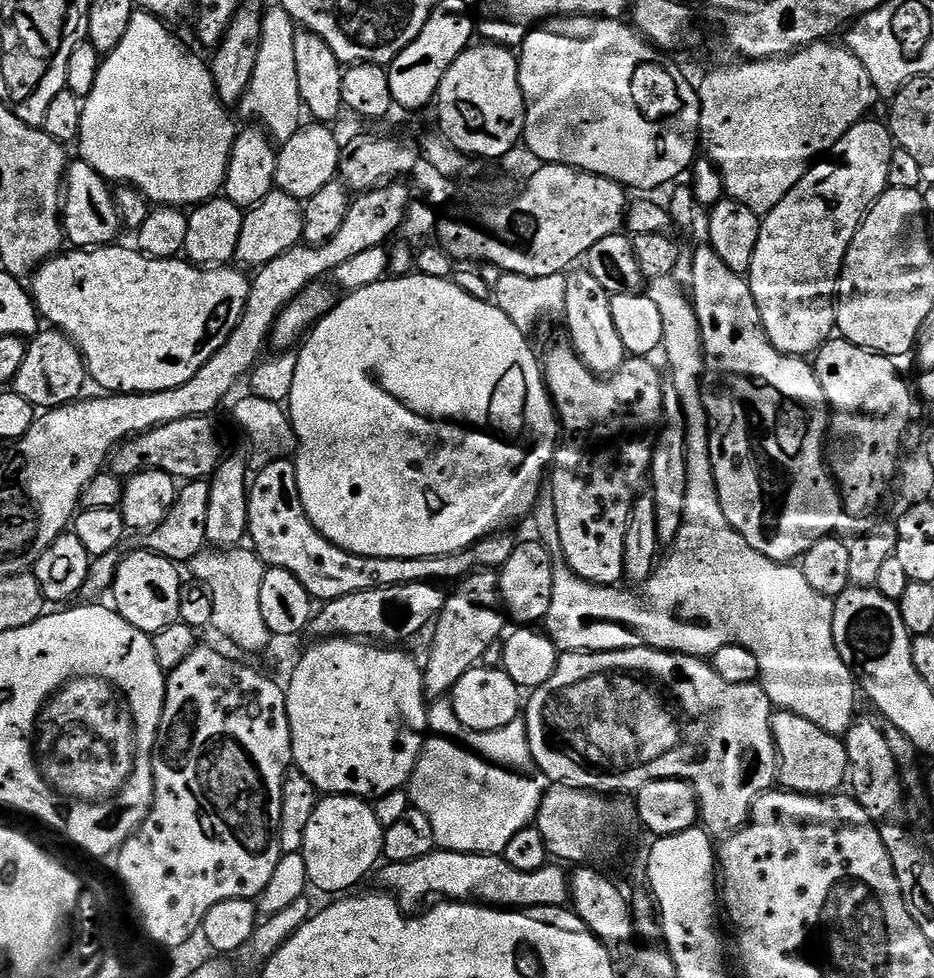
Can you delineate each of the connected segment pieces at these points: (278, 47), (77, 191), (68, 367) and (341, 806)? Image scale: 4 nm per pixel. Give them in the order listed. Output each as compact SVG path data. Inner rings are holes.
M279 6L269 7L263 18L258 62L254 62L254 74L244 90L244 97L240 99L238 111L252 120L257 120L261 124L259 127L273 141L283 142L290 139L302 126L298 70L294 63L294 38L298 28L293 24L290 14L286 14L286 10Z
M79 158L66 168L66 183L62 188L62 223L67 243L76 250L91 250L108 246L122 232L120 211L116 208L113 189L109 181ZM109 188L109 189L108 189ZM72 243L72 244L71 244Z
M44 330L31 337L26 347L26 358L22 358L14 391L37 410L51 410L81 399L84 380L86 384L84 360L76 351L75 344L59 330Z
M325 795L317 803L304 835L302 855L309 885L320 892L336 892L332 894L344 894L355 889L352 887L372 867L375 869L381 863L384 829L369 801L361 800L358 796Z

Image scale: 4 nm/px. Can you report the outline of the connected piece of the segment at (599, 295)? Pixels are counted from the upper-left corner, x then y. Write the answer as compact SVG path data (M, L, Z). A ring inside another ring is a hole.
M572 270L567 273L565 308L562 315L562 322L568 327L567 339L575 352L580 355L580 360L594 373L595 376L607 378L613 376L626 359L626 353L622 346L622 338L618 338L618 330L614 327L613 315L610 314L610 302L612 297L602 286L595 281L594 276L586 270Z

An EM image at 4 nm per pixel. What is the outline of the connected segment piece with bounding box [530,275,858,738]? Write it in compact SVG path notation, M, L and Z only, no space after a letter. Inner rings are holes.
M675 275L654 278L647 285L646 294L662 313L662 353L668 359L668 372L672 375L670 387L678 390L686 422L686 506L684 521L676 535L676 541L667 549L668 557L657 563L651 578L639 589L640 596L623 592L623 587L587 583L570 570L562 554L557 510L550 502L538 502L532 508L530 521L534 524L537 541L551 555L553 593L550 609L543 625L556 649L570 652L617 652L627 648L656 648L659 652L671 652L682 656L710 658L722 646L737 644L758 660L759 683L777 709L793 712L826 730L826 734L843 738L857 719L856 696L858 681L842 662L838 646L834 642L833 597L818 594L806 582L799 567L792 564L775 564L770 558L758 554L726 522L720 499L716 493L714 466L710 462L710 425L704 405L704 347L696 309L692 307L689 293L680 289Z

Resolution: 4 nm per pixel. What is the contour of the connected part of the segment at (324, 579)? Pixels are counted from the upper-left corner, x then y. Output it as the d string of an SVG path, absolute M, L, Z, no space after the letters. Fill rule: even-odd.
M285 458L283 460L273 460L271 464L265 464L259 469L260 472L251 477L250 487L248 490L248 535L247 539L252 540L251 547L254 549L257 556L260 557L260 561L263 562L268 568L281 568L286 570L290 574L294 574L294 578L298 578L298 582L302 582L302 586L308 591L309 596L316 602L327 602L330 600L337 600L342 598L346 594L358 594L362 590L374 590L375 588L381 588L382 586L402 586L403 584L409 584L410 582L445 582L444 580L452 580L451 582L459 582L466 576L472 575L473 572L482 572L485 570L498 570L506 562L510 562L510 554L514 554L516 545L518 543L517 537L507 536L507 531L501 530L491 536L487 536L484 540L479 540L471 548L464 548L460 552L454 554L446 554L445 556L427 556L426 558L366 558L365 556L359 556L353 552L347 552L342 550L338 546L334 546L330 543L323 534L315 528L310 522L310 518L306 514L306 510L302 506L300 501L300 495L298 494L298 486L296 485L296 466L291 459Z

